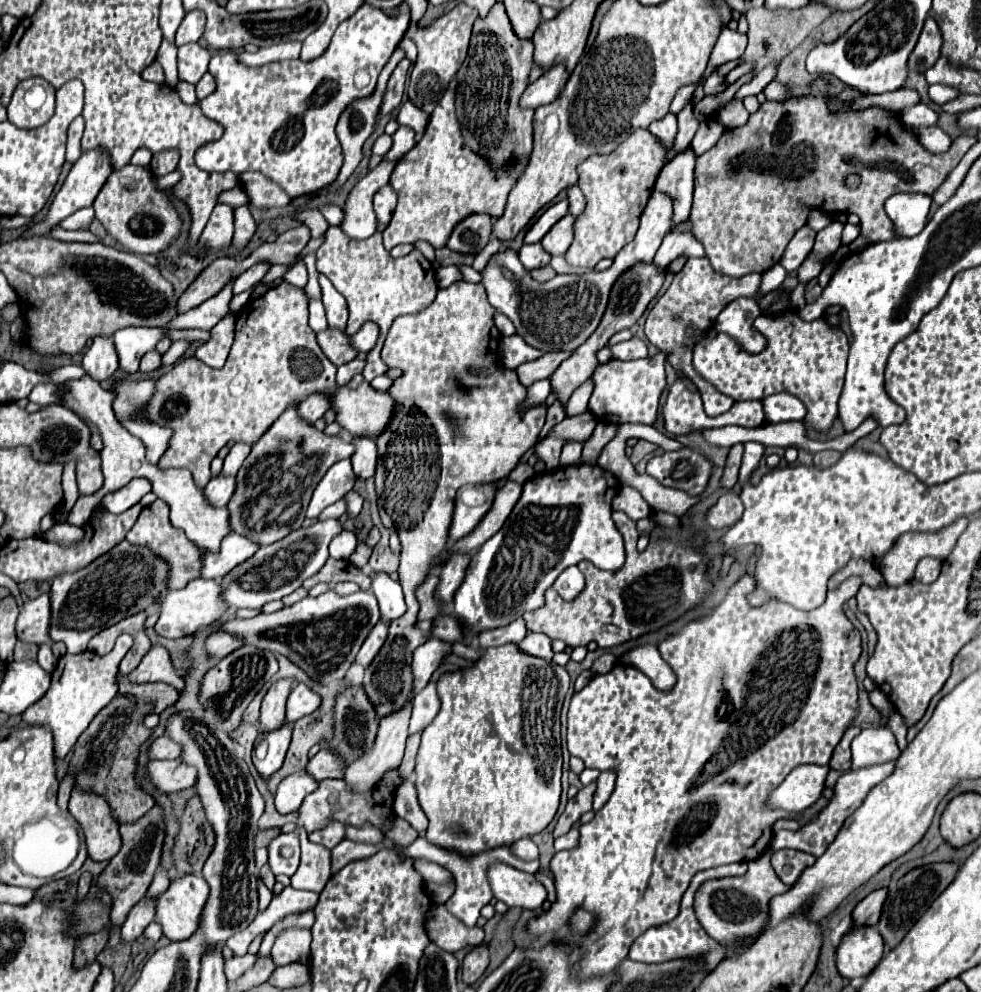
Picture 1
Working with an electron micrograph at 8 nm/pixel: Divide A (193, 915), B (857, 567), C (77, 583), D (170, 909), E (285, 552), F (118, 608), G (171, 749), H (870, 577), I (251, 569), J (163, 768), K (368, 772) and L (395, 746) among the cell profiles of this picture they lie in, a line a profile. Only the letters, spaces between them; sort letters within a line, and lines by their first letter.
A D
B H
C F
E I
G
J
K L

